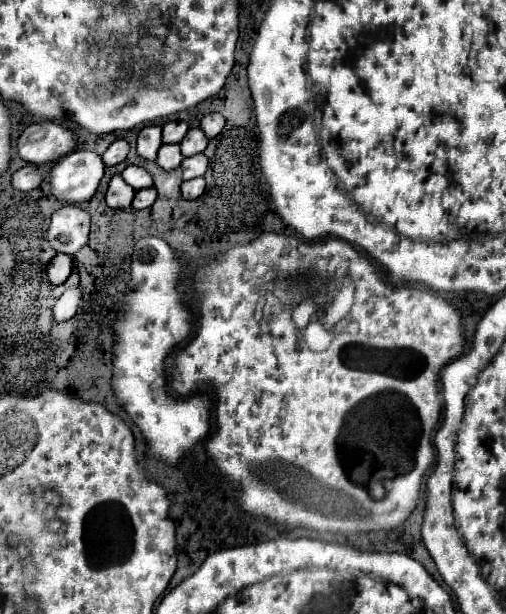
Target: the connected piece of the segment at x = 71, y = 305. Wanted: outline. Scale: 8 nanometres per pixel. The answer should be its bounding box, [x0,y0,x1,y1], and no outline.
[53,287,81,321]

